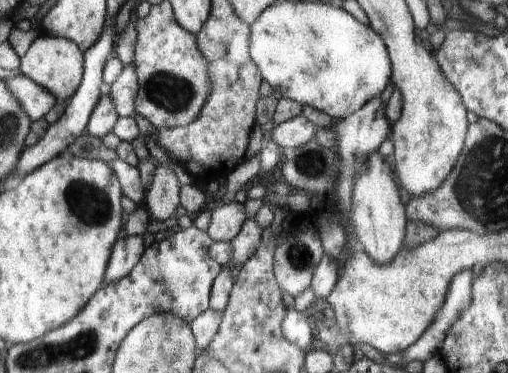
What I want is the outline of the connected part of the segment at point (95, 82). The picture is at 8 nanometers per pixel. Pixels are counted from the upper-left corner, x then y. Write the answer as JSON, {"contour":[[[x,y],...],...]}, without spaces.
{"contour":[[[112,28],[106,29],[101,39],[98,40],[92,48],[85,51],[84,73],[81,85],[77,89],[74,97],[66,103],[65,112],[62,114],[62,117],[53,124],[49,124],[47,132],[40,138],[38,143],[30,146],[30,149],[26,149],[23,156],[19,158],[20,165],[18,165],[18,171],[20,171],[20,173],[30,173],[30,171],[49,162],[56,156],[60,156],[60,153],[62,153],[75,139],[78,139],[78,137],[84,133],[84,130],[87,129],[91,113],[94,111],[95,106],[98,105],[99,99],[106,90],[103,83],[103,67],[114,54],[117,37],[118,33]]]}

